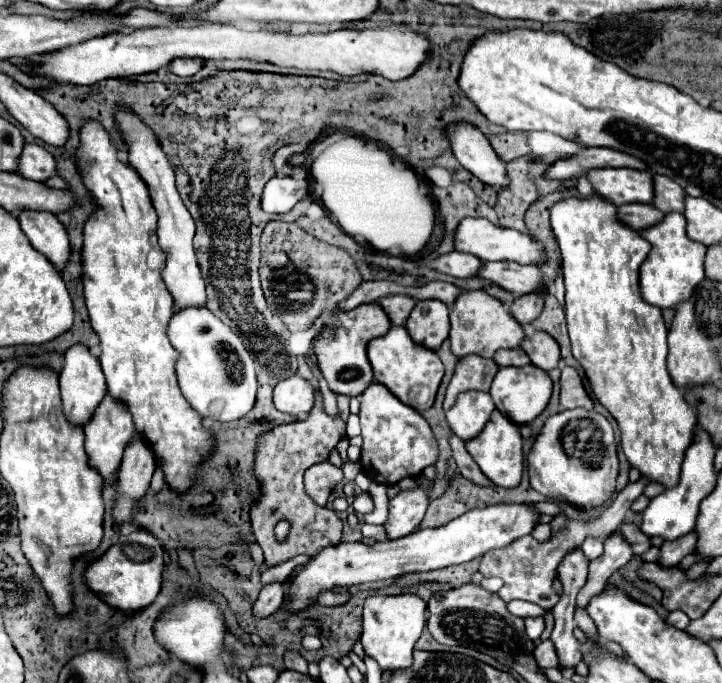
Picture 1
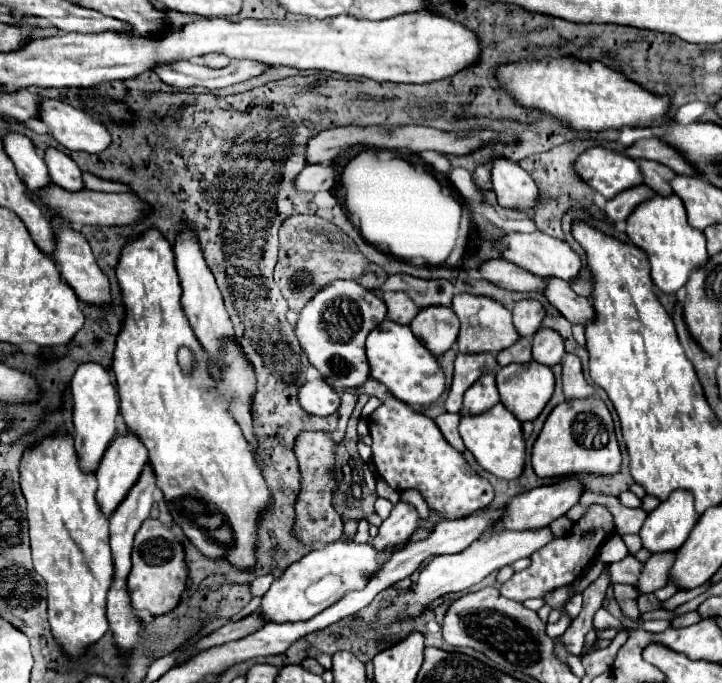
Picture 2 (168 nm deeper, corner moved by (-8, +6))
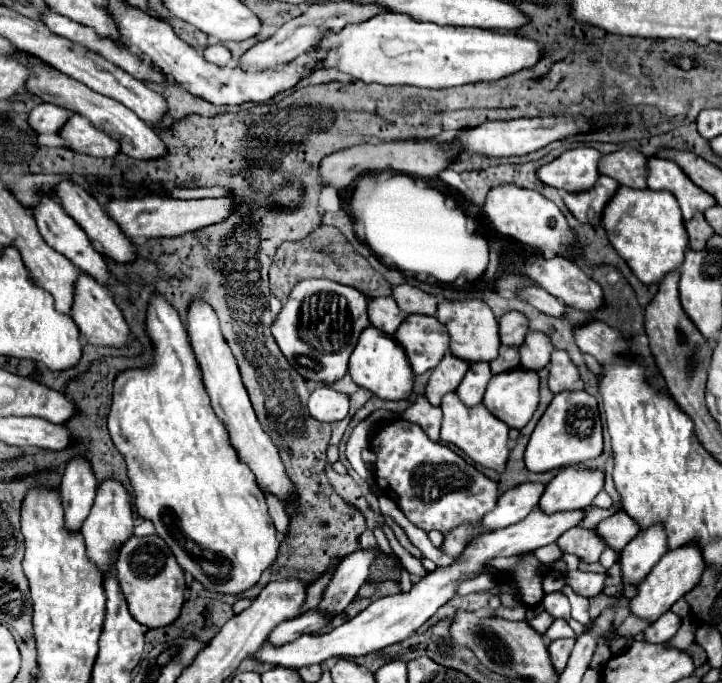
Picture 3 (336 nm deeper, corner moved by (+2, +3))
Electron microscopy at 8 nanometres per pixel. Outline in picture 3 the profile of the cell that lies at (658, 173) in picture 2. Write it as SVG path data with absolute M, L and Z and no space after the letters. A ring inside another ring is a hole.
M620 149L602 157L602 175L614 177L620 185L632 189L646 189L648 157L638 149Z

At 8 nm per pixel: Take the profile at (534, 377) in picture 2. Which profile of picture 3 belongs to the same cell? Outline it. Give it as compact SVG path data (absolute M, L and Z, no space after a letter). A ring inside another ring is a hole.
M516 367L490 379L484 393L484 405L508 427L522 429L538 407L538 389L538 373Z

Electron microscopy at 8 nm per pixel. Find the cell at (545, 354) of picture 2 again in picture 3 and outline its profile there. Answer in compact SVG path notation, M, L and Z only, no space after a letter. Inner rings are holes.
M530 331L526 341L520 345L520 363L524 369L534 369L540 371L548 365L550 355L552 355L552 341L548 335Z

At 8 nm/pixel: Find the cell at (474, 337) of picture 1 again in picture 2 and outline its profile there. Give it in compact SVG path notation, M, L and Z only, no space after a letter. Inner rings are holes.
M456 294L452 300L454 314L460 320L460 334L458 334L458 350L462 354L480 354L490 352L498 354L500 350L512 346L520 336L512 326L512 312L506 310L500 302L486 298L486 296L472 296L472 294Z

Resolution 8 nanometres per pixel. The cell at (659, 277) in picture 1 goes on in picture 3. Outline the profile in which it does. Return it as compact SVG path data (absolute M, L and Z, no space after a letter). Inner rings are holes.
M622 187L622 193L606 205L602 223L618 255L630 265L634 275L644 285L658 283L666 273L680 267L684 261L684 251L690 245L678 203L674 201L674 195L666 191L636 191Z

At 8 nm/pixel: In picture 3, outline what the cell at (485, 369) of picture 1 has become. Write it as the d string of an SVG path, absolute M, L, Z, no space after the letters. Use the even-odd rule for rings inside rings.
M446 353L444 359L438 363L438 367L434 367L434 371L430 375L430 381L426 385L426 399L434 407L438 407L446 393L456 391L456 387L460 385L460 381L464 379L468 369L470 369L468 361L458 359L452 353Z

